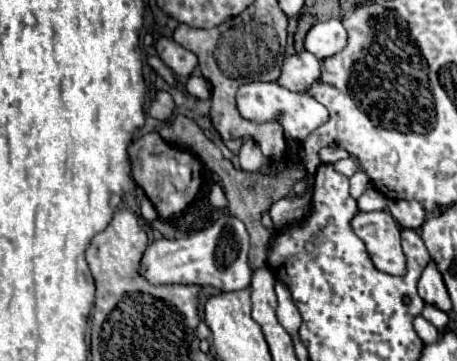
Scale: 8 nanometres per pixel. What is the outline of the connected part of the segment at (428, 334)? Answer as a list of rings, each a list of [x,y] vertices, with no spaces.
[[[418,315],[416,319],[414,319],[414,329],[416,329],[416,333],[418,333],[418,337],[424,341],[424,343],[430,343],[430,341],[436,341],[438,337],[440,337],[440,333],[438,333],[438,329],[430,323],[430,321],[426,321],[422,315]]]

